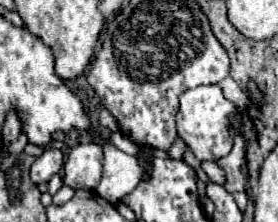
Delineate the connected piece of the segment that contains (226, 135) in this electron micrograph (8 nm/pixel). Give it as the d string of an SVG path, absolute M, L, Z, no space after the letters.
M200 85L180 95L180 117L182 119L176 119L178 133L180 133L180 139L192 149L192 153L200 161L206 161L206 159L216 161L230 153L232 139L234 139L230 115L234 113L234 109L236 105L224 97L218 85Z

